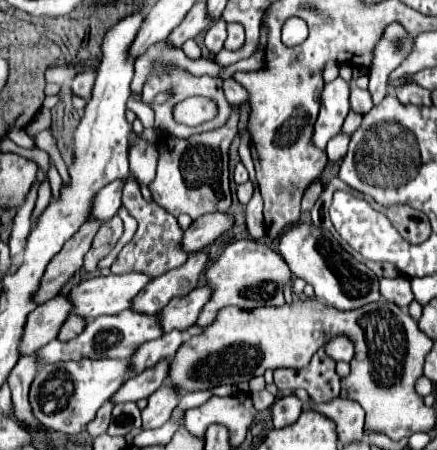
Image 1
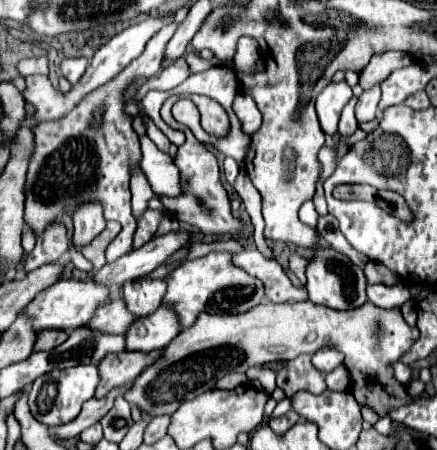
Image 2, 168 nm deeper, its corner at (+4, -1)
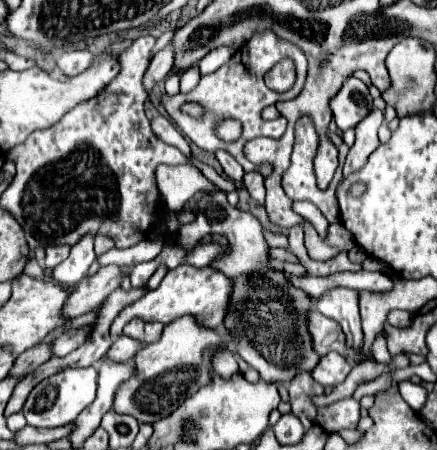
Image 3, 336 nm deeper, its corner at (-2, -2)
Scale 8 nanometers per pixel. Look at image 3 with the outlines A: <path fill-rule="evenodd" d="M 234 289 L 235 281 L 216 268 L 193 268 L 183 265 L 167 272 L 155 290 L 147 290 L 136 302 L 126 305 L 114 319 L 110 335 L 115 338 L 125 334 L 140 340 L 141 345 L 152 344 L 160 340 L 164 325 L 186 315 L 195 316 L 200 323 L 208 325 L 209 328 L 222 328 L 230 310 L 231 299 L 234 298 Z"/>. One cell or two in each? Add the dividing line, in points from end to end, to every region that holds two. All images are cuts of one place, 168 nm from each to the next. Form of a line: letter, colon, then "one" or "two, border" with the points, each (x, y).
A: two, border (163, 325), (157, 320), (148, 321), (134, 317), (123, 326), (123, 333)

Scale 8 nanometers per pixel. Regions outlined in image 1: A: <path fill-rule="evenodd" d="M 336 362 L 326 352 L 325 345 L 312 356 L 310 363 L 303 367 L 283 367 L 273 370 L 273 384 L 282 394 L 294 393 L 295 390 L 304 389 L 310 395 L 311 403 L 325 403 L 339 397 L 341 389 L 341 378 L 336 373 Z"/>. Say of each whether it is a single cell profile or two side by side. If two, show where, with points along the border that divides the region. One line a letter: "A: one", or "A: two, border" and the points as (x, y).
A: one

